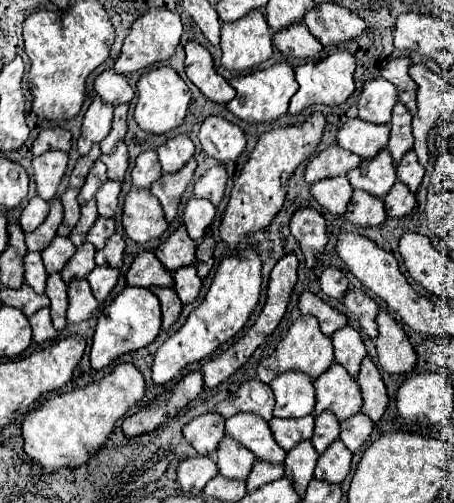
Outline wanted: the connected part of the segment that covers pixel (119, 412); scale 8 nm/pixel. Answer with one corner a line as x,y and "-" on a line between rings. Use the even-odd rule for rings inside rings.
131,363
117,365
109,375
97,383
89,383
83,389
73,389
63,395
55,395
39,409
31,411
23,421
23,449
29,459
41,469
41,475
53,473
59,467
81,467
97,453
97,449
109,439
115,423
135,409
145,397
145,381
139,369

